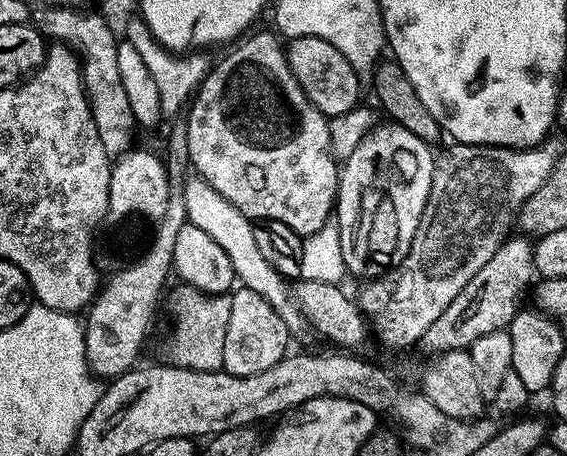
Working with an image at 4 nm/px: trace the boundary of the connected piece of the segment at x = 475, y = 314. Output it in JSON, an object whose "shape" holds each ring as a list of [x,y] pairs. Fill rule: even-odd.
{"shape":[[[524,235],[509,236],[494,251],[494,256],[462,291],[453,299],[446,311],[434,319],[426,331],[422,342],[423,348],[429,349],[429,354],[439,355],[455,349],[471,350],[474,339],[482,339],[482,335],[490,335],[490,331],[507,329],[514,315],[521,308],[520,296],[524,288],[531,286],[536,273],[536,264],[532,258],[533,242]]]}

